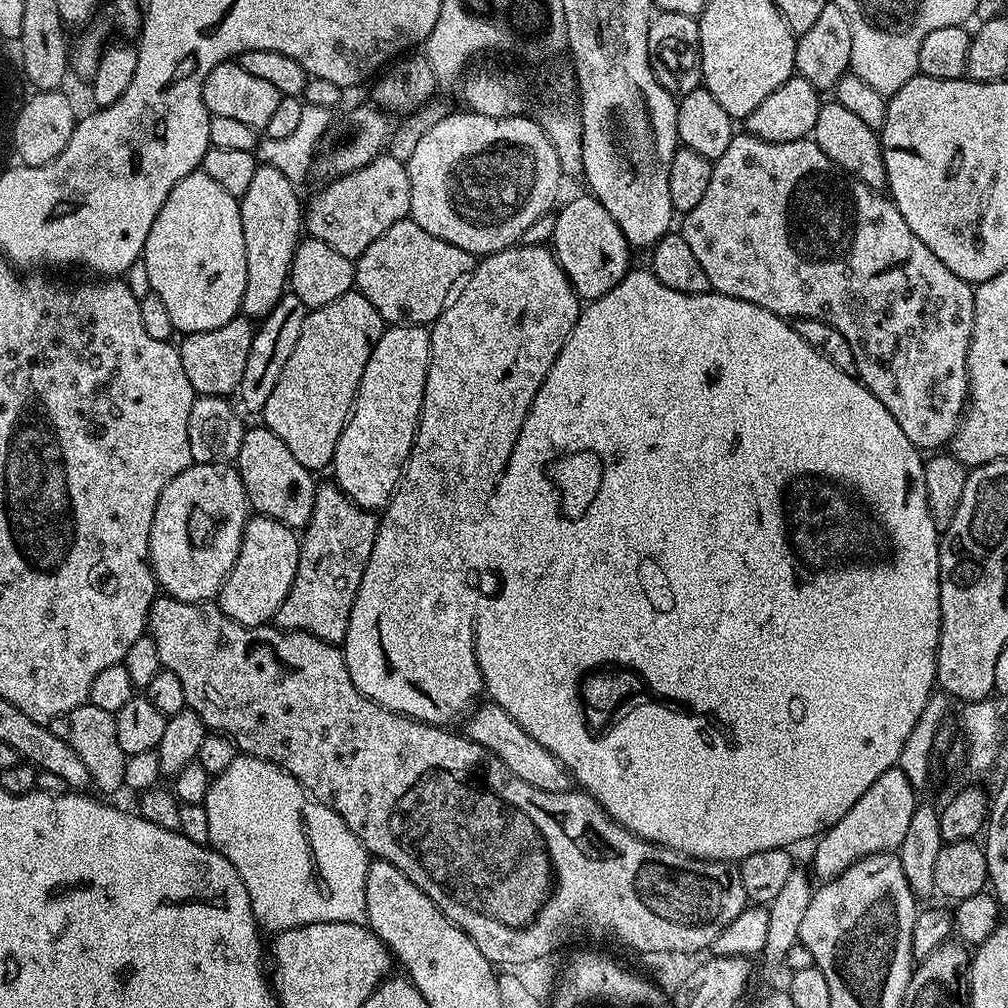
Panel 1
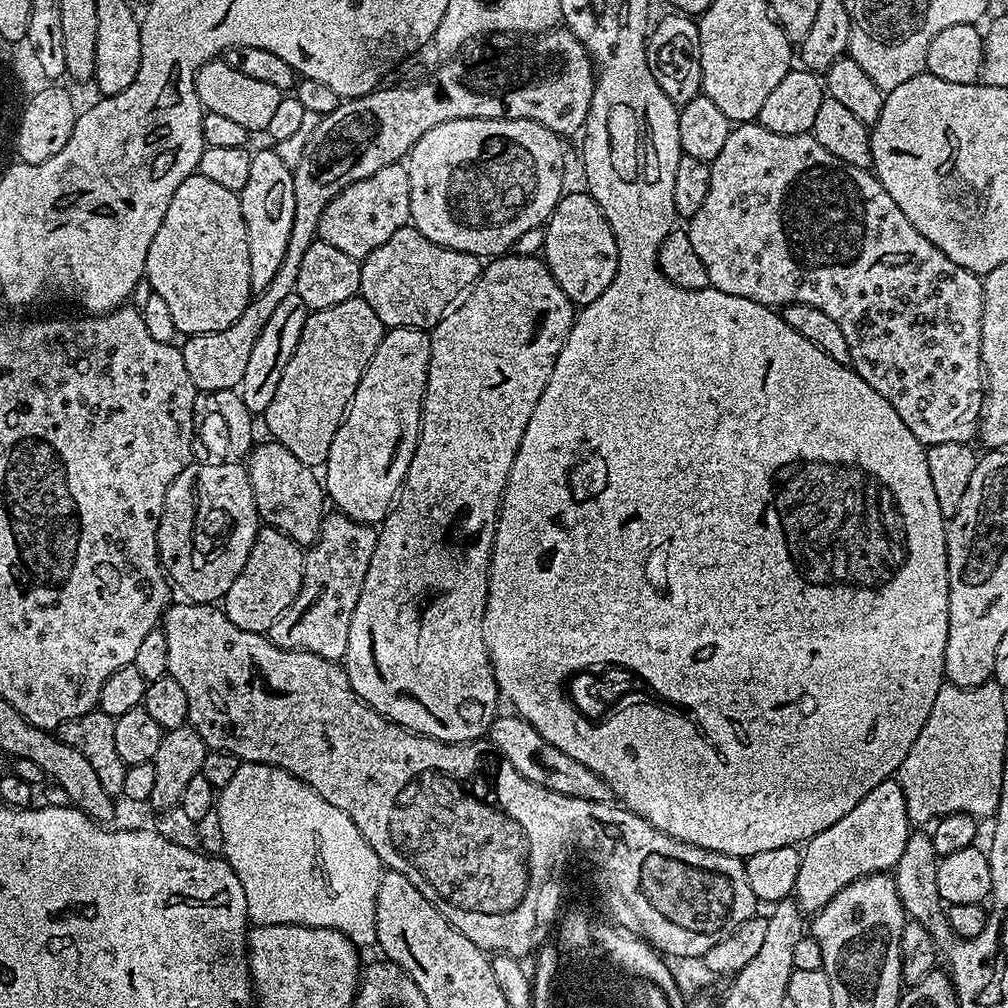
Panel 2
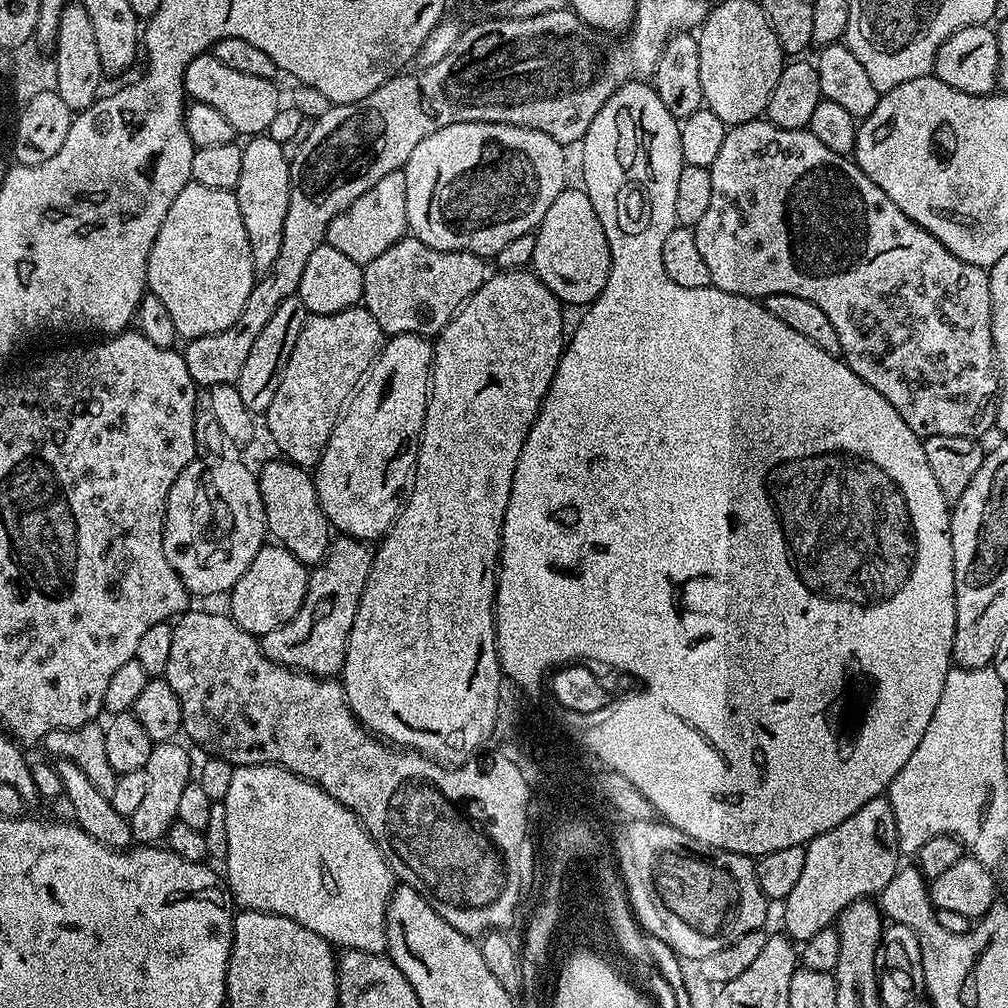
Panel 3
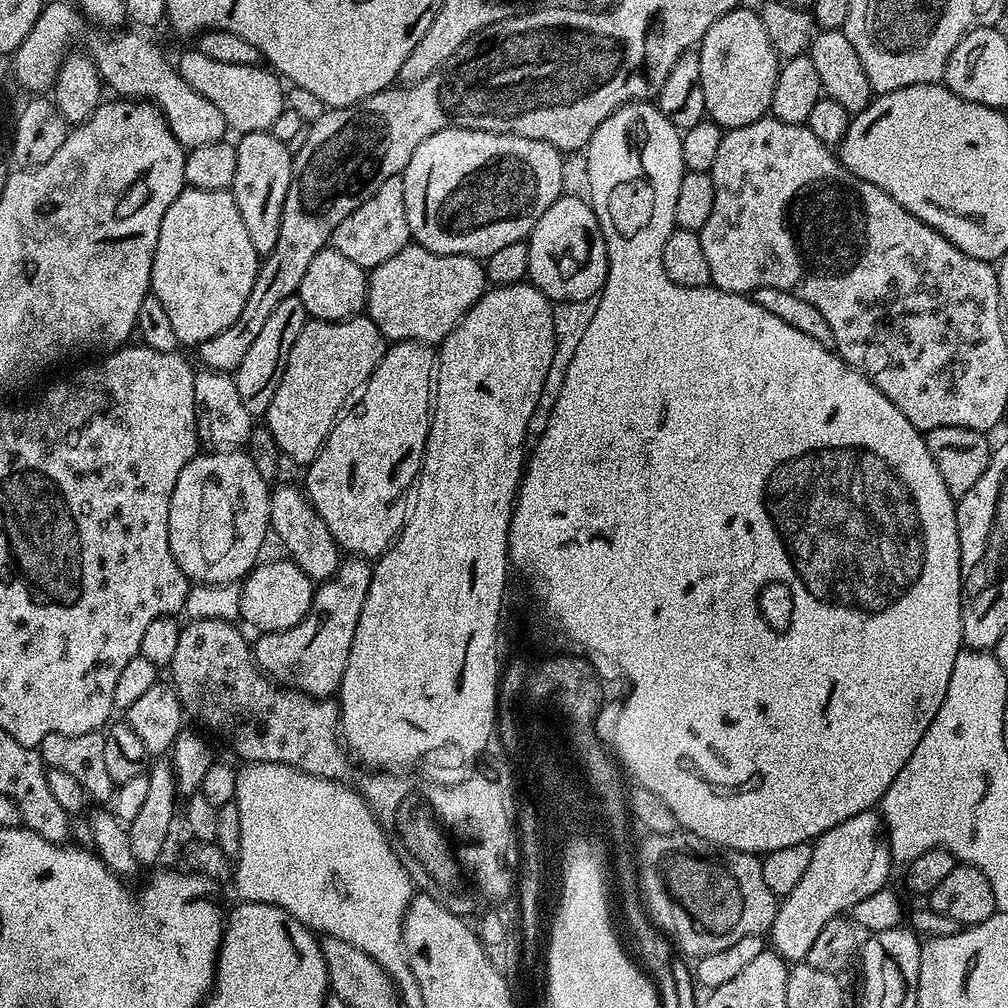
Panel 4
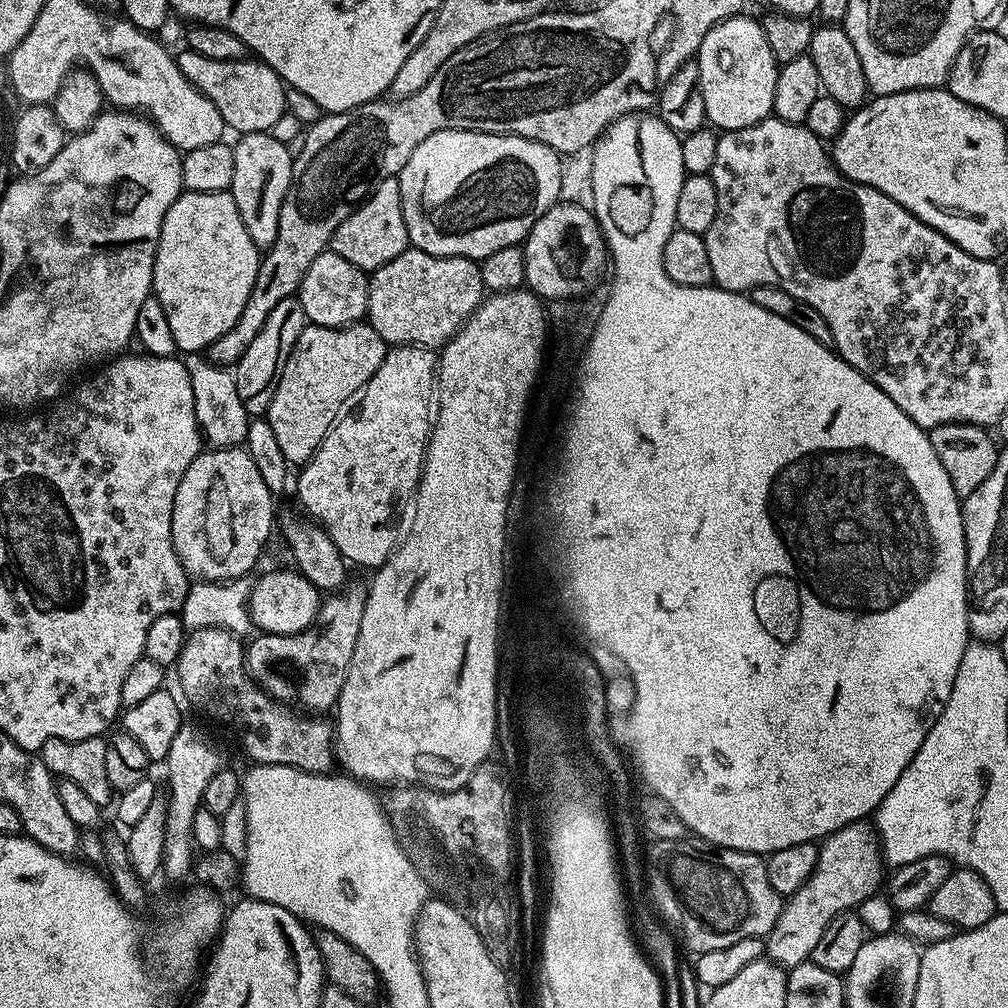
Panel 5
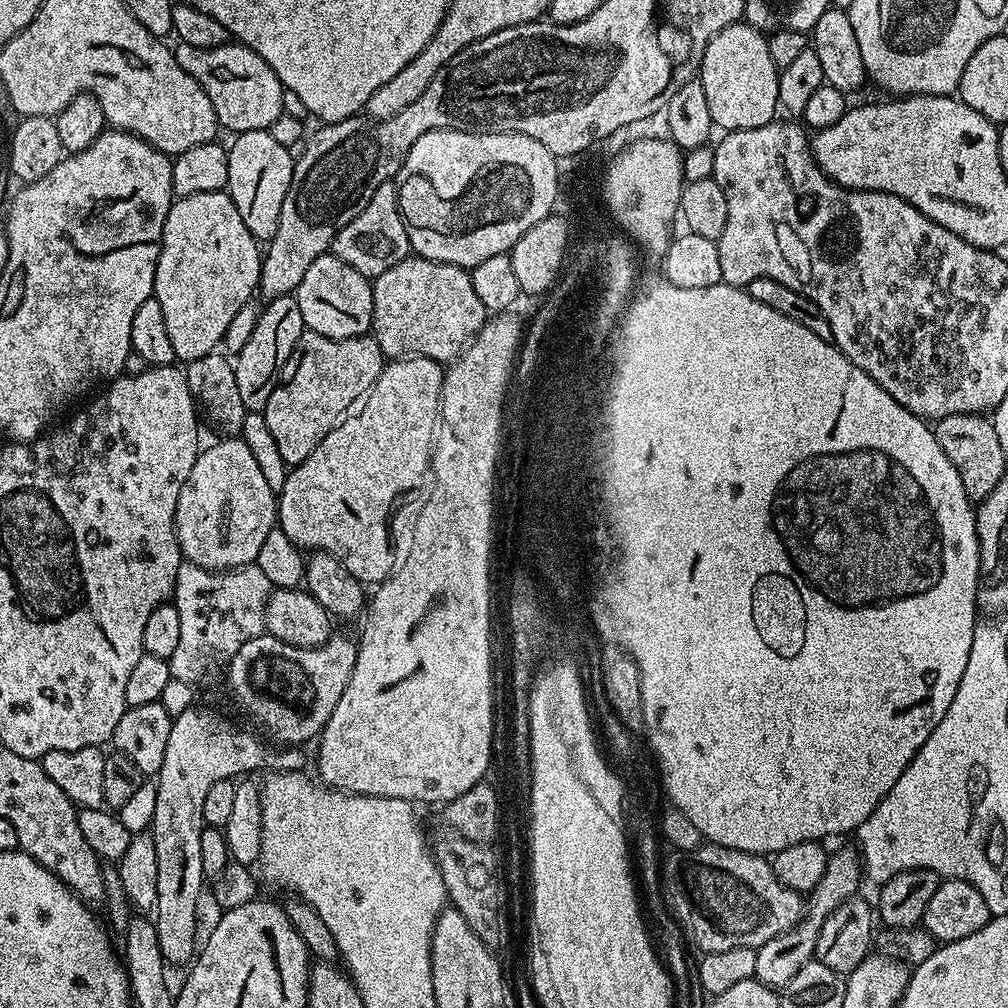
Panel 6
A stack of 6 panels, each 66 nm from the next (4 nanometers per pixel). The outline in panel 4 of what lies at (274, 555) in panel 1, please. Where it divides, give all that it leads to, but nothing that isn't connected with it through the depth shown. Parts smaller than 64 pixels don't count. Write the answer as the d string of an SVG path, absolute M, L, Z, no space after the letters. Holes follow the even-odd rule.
M268 560L257 563L244 577L240 591L240 616L261 633L284 632L304 620L312 605L314 582L293 560Z

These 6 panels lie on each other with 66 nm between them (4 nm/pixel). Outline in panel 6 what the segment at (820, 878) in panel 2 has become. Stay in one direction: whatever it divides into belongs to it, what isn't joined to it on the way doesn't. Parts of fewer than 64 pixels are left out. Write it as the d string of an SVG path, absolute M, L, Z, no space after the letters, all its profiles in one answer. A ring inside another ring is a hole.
M855 847L840 848L833 851L828 858L826 874L822 874L822 882L814 886L812 892L806 896L806 911L800 921L792 927L789 932L779 932L770 942L766 942L761 948L756 949L756 974L755 979L761 980L773 990L779 990L806 966L806 962L816 955L816 943L818 934L826 922L826 918L842 902L851 900L853 896L861 891L862 861L859 851Z

